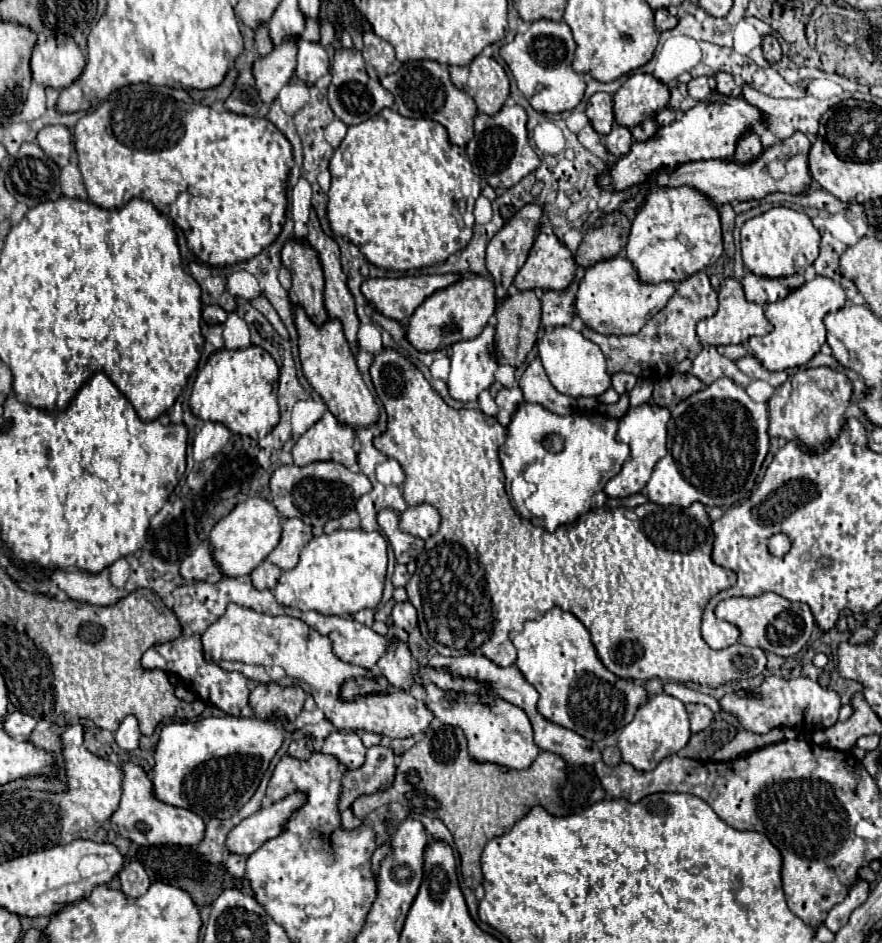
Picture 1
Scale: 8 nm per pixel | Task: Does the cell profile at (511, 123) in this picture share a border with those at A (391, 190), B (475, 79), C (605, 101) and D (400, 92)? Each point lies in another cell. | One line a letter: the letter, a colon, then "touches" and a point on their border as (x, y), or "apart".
A: touches (472, 166)
B: touches (493, 114)
C: apart
D: touches (473, 130)

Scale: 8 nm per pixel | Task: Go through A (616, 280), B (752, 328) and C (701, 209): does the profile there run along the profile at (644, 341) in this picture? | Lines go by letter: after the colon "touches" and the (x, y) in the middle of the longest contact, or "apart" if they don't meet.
A: touches (641, 328)
B: touches (705, 318)
C: touches (690, 275)

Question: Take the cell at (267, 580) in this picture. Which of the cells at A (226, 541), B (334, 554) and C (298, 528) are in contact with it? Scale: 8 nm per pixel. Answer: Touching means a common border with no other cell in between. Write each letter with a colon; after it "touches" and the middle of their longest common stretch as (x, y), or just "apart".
A: touches (256, 566)
B: touches (277, 580)
C: touches (274, 564)

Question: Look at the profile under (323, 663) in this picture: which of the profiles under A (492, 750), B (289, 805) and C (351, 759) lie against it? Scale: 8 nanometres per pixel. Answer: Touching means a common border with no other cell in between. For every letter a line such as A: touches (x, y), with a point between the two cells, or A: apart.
A: touches (430, 710)
B: apart
C: touches (349, 730)

